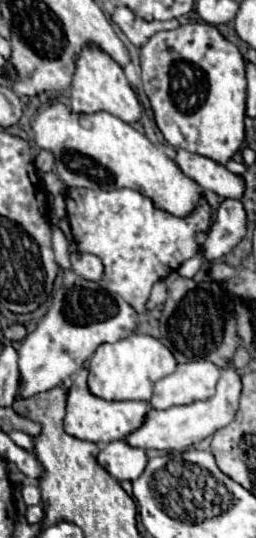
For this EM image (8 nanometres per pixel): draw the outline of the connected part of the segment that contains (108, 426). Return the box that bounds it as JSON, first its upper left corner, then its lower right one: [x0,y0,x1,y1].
[64,368,150,444]

